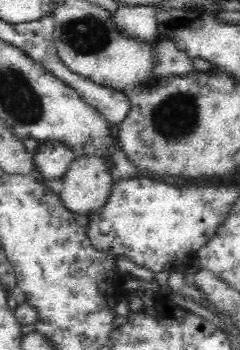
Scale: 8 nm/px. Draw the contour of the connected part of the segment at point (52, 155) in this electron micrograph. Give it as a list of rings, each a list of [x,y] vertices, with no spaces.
[[[46,140],[37,145],[34,154],[36,171],[41,180],[60,179],[76,158],[72,149],[56,140]]]

